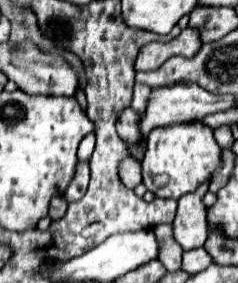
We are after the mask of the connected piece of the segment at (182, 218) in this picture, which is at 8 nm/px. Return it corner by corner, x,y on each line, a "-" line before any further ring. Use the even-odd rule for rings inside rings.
200,185
194,193
184,195
178,201
178,213
174,219
174,239
182,245
182,249
202,247
208,229
206,229
206,207
202,203
204,193
208,191
208,185

